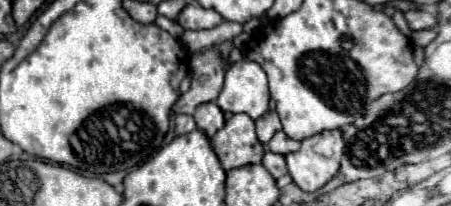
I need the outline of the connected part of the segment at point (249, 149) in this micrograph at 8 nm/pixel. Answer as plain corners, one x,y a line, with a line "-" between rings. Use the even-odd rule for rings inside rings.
244,113
232,115
210,143
224,171
260,163
264,153
264,147
256,139
254,121

